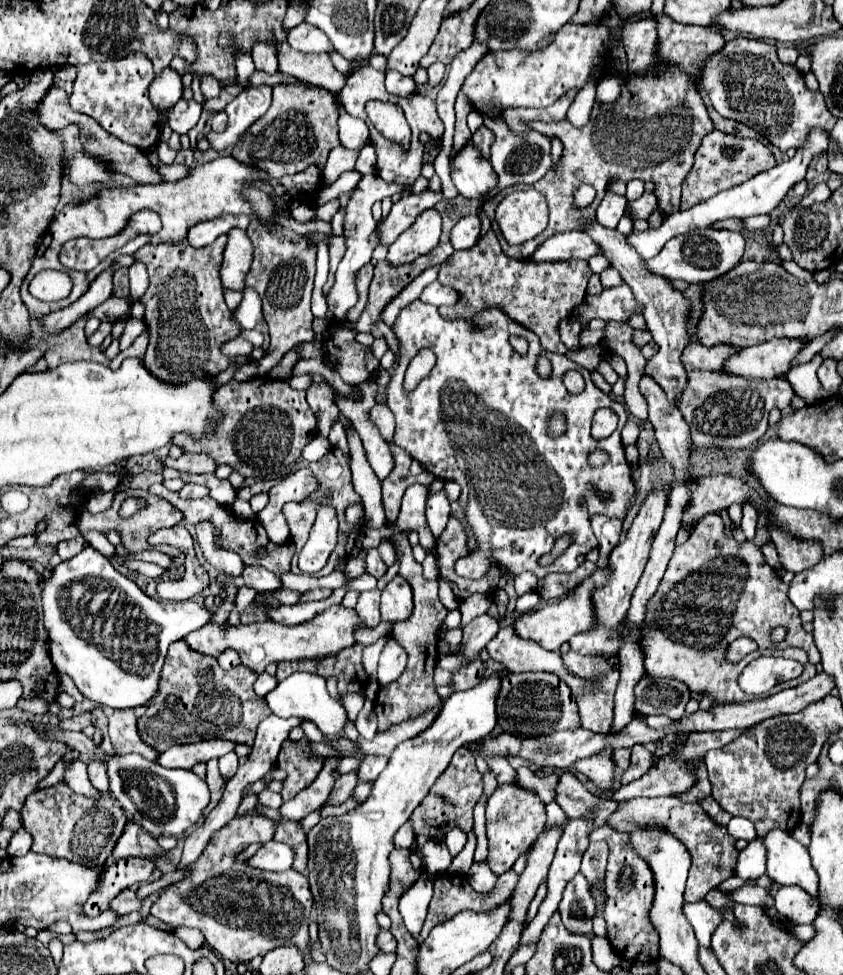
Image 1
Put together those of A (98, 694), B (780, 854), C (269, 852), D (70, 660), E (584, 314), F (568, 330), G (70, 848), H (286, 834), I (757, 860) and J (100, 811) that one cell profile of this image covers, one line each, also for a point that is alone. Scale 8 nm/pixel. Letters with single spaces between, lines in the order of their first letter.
A D
B
C
E
F
G J
H
I

